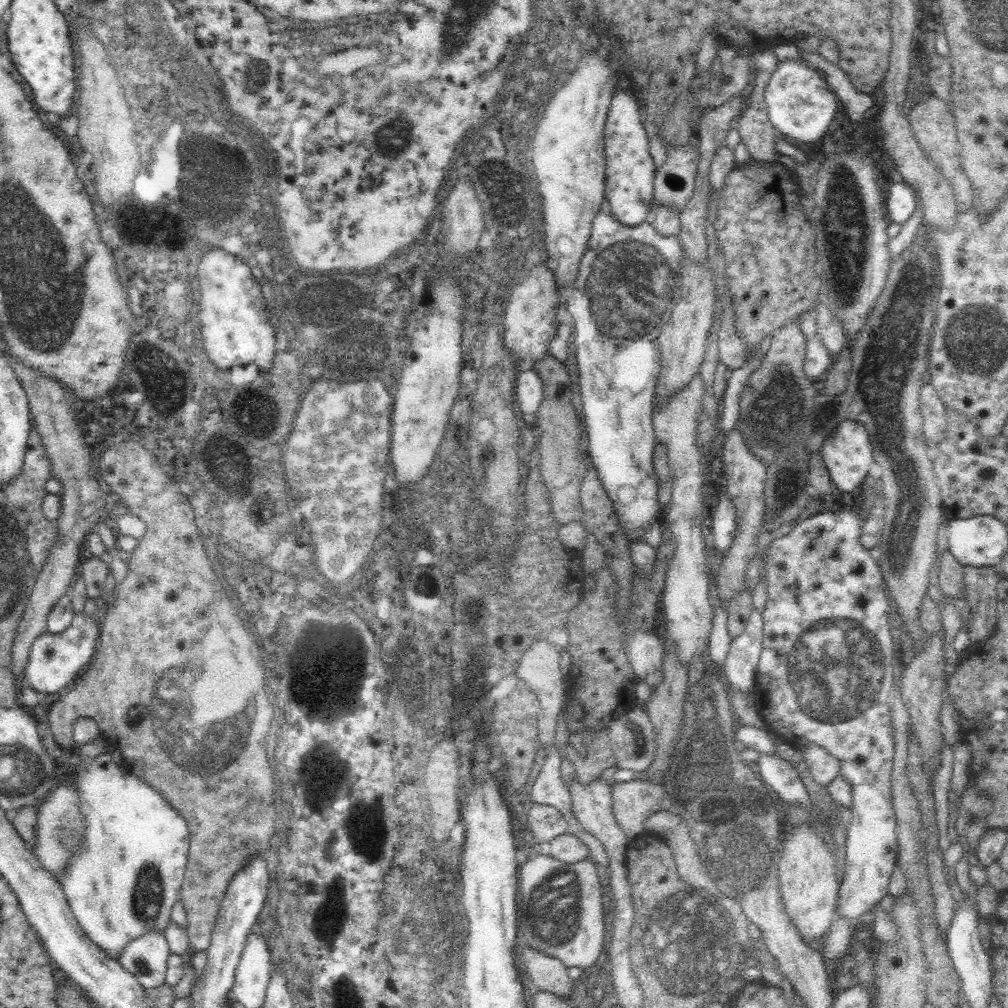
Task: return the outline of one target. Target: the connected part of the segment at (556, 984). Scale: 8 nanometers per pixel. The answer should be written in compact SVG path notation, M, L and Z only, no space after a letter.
M526 948L524 956L519 958L521 965L528 972L528 976L532 979L534 986L540 991L550 992L560 998L569 999L572 994L572 979L568 977L568 967L552 956L546 955L543 949Z

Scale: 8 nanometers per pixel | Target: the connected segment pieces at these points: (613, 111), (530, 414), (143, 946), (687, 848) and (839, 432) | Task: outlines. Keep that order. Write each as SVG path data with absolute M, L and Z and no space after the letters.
M616 90L611 99L604 131L606 206L622 224L638 226L645 222L650 204L654 203L653 183L657 169L640 120L638 97L636 99L632 91Z
M534 368L517 373L515 380L515 403L519 404L526 426L533 428L536 425L535 418L542 395L543 382Z
M153 930L145 936L131 940L119 954L119 963L131 972L144 989L165 983L169 944L162 930Z
M660 810L648 816L643 828L655 833L668 843L677 871L686 883L690 896L701 888L720 896L720 890L700 860L699 848L690 837L686 824L687 822L680 816L674 816L666 810Z
M843 420L832 434L824 440L821 447L823 461L827 466L831 482L844 491L858 494L870 465L875 461L869 434L862 423L855 420Z

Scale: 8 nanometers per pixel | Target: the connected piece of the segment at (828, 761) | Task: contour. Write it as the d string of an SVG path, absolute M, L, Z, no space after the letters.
M810 743L805 748L804 760L810 769L813 779L826 787L839 775L839 760L832 756L823 746Z

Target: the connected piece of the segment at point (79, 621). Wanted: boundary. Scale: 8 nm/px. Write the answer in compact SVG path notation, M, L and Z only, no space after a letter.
M83 610L75 613L70 626L64 632L54 634L46 631L35 638L23 675L23 682L37 692L50 692L61 696L69 689L82 670L90 665L98 643L100 624L94 615Z

